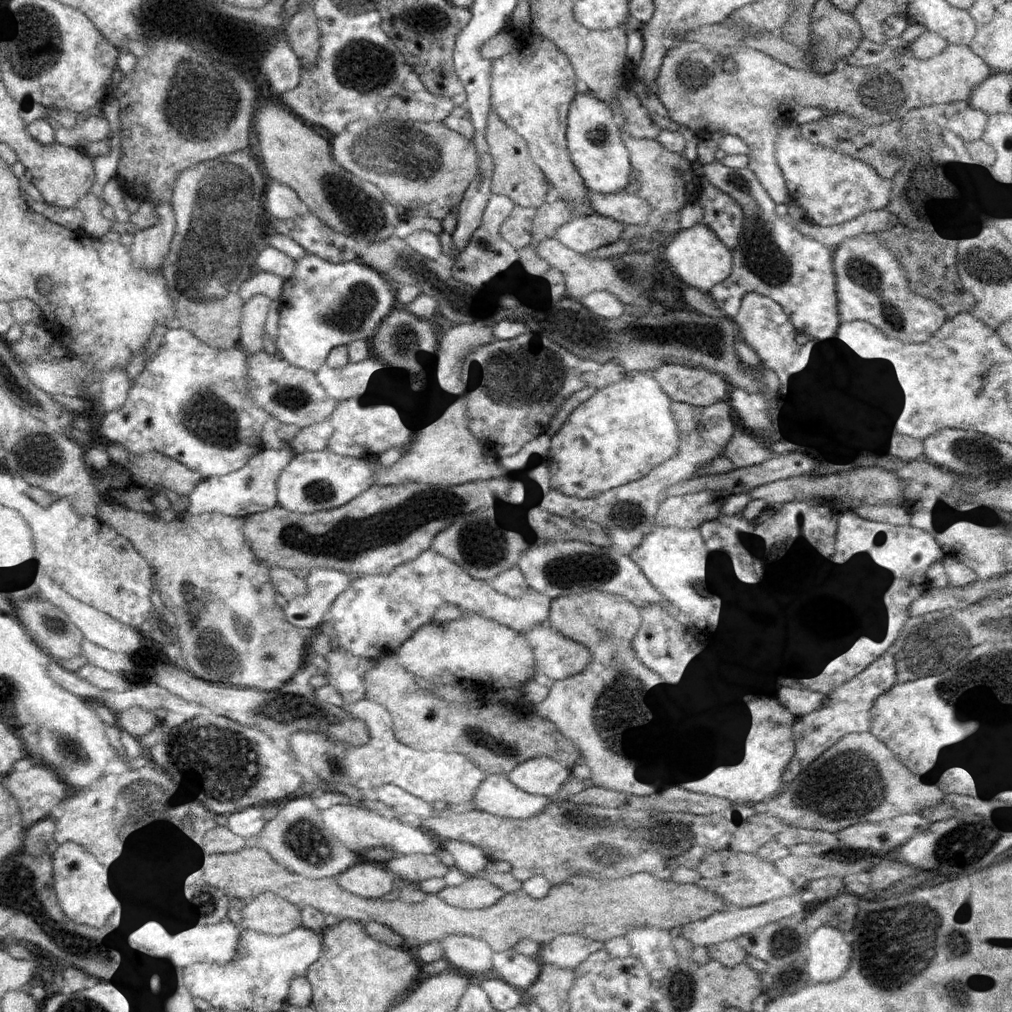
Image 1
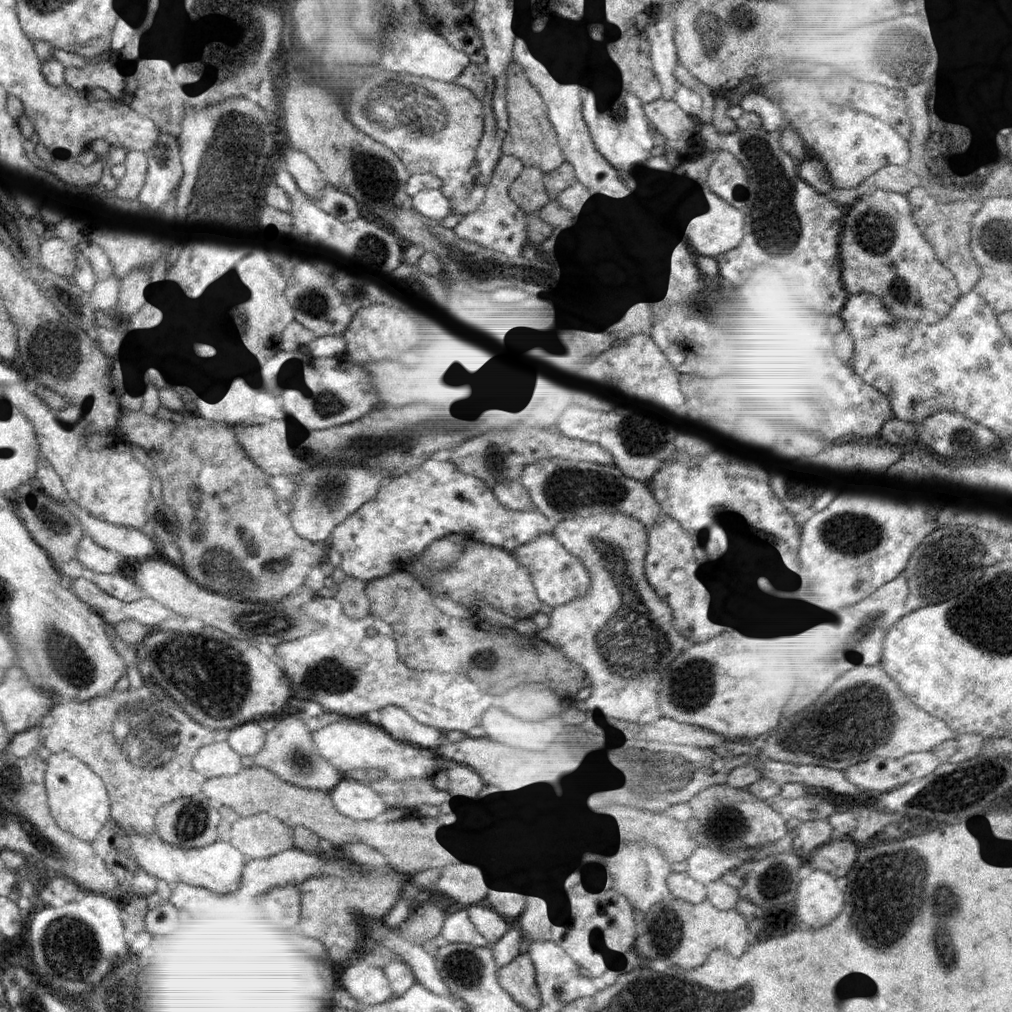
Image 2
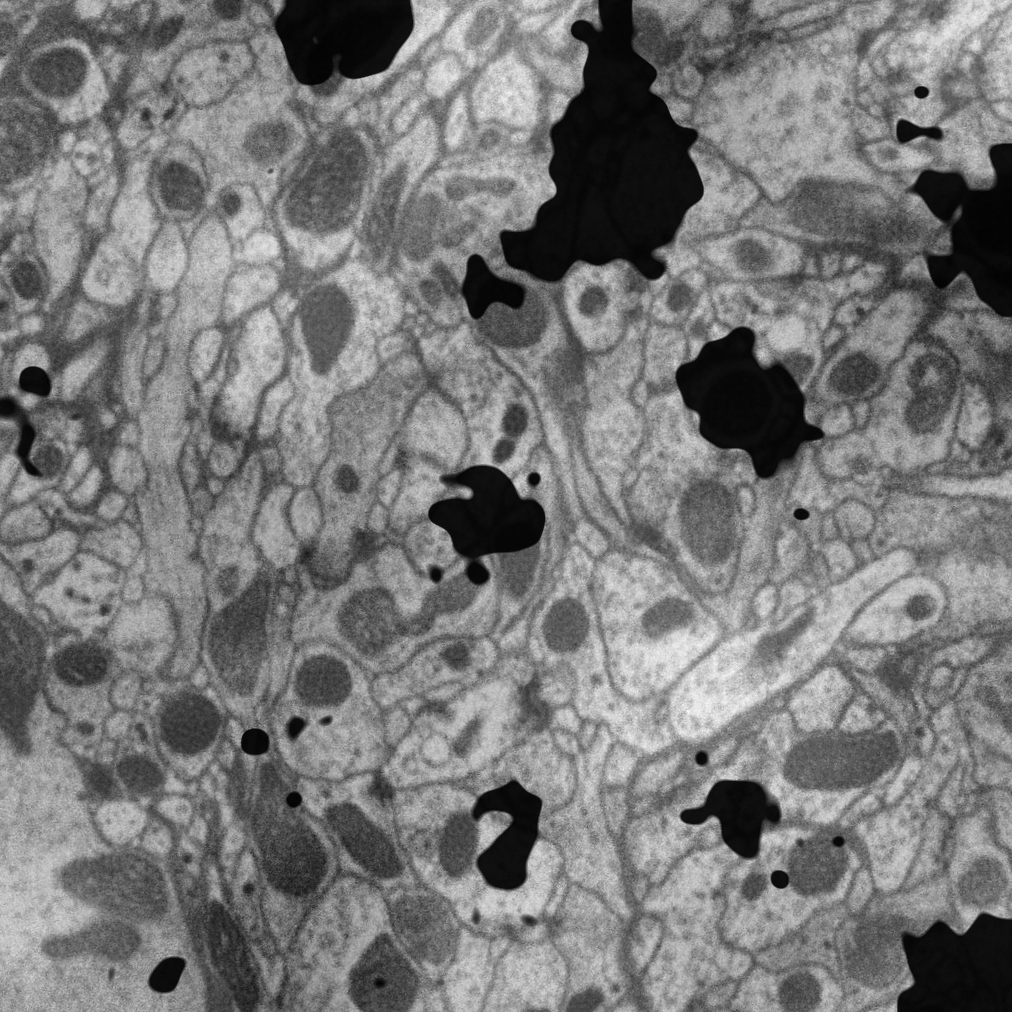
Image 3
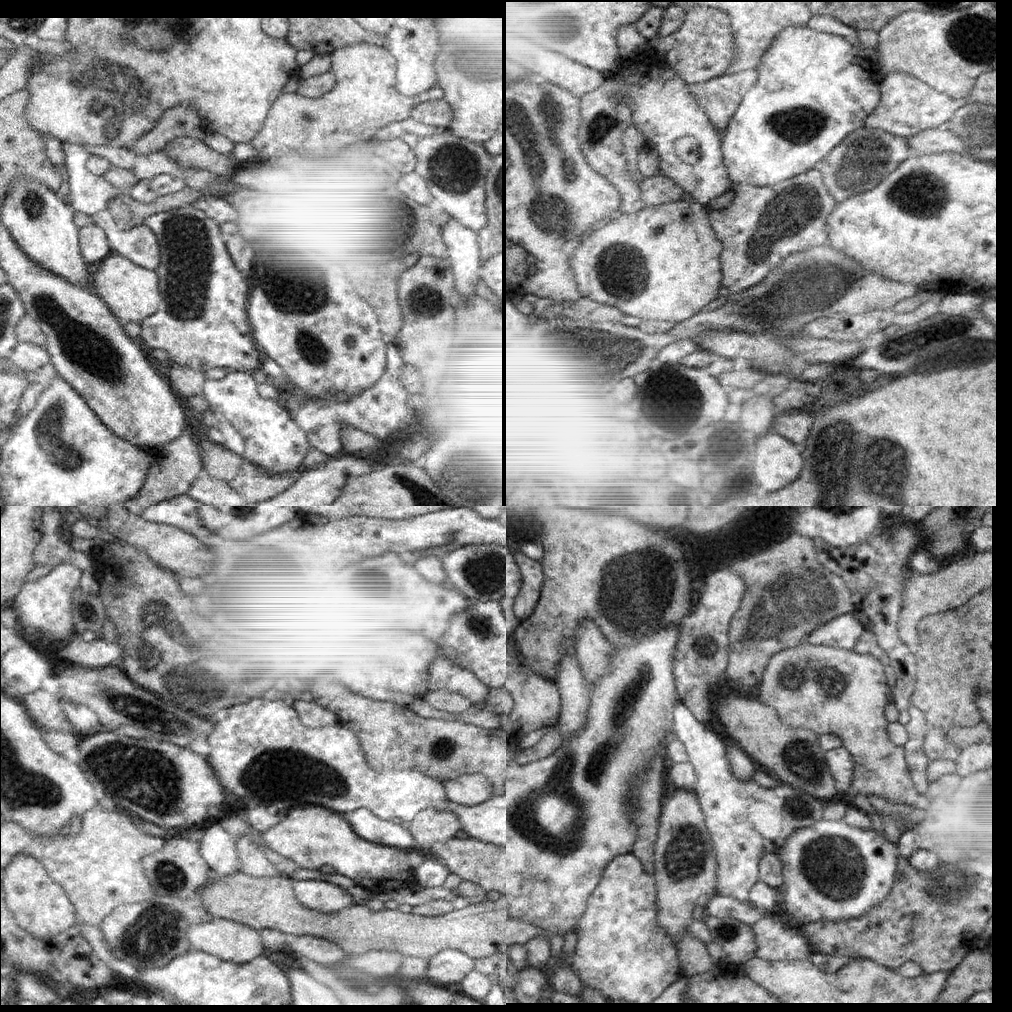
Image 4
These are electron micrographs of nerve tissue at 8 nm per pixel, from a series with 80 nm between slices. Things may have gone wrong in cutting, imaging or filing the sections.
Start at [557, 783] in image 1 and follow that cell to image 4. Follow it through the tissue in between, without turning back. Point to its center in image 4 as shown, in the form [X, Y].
[474, 789]

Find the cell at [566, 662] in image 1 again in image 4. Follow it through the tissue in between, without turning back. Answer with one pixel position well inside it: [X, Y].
[481, 638]

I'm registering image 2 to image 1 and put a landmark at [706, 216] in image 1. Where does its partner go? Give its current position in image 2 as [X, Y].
[720, 179]

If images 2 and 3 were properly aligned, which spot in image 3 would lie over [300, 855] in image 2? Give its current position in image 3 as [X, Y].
[151, 300]

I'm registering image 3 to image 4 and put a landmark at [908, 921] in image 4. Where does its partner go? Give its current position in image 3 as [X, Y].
[678, 476]

